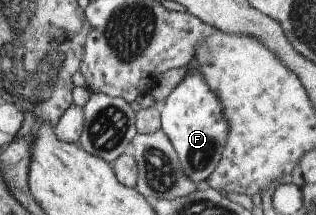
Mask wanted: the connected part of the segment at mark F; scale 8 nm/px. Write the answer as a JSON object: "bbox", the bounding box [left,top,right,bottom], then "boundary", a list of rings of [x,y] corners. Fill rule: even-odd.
{"bbox":[158,66,227,184],"boundary":[[[188,66],[183,80],[158,107],[161,130],[170,138],[181,172],[192,183],[202,184],[216,167],[227,136],[227,121],[219,101],[207,88],[203,77]]]}

